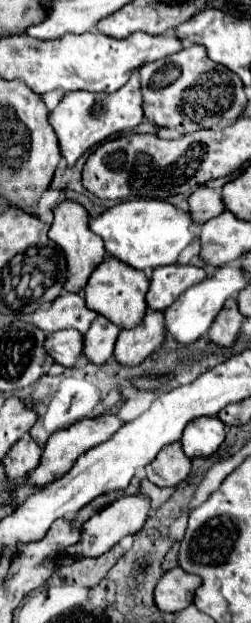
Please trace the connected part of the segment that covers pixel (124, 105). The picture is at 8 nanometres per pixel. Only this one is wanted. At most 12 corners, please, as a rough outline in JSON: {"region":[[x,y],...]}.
{"region":[[140,75],[68,93],[50,123],[68,165],[144,119]]}

